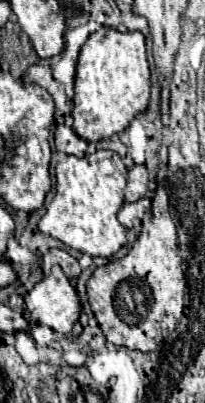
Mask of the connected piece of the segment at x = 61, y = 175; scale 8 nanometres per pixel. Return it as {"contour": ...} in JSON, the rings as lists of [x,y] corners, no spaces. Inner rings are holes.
{"contour":[[[97,151],[81,159],[73,155],[61,157],[55,167],[55,197],[39,221],[39,231],[93,257],[115,255],[127,243],[127,229],[117,221],[117,213],[125,203],[123,189],[127,183],[119,163],[123,161],[113,151]]]}

